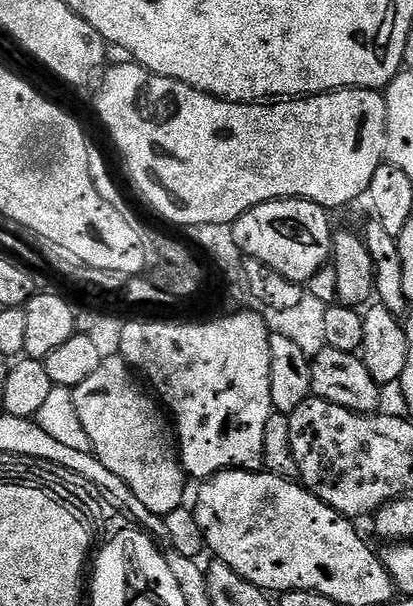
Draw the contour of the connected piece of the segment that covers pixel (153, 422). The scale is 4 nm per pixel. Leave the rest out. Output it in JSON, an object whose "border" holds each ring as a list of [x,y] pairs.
{"border":[[[106,354],[99,369],[95,369],[83,385],[72,388],[73,401],[83,429],[90,437],[92,454],[129,486],[151,514],[163,517],[186,502],[187,476],[181,469],[175,431],[166,412],[136,381],[134,372],[120,354]]]}

